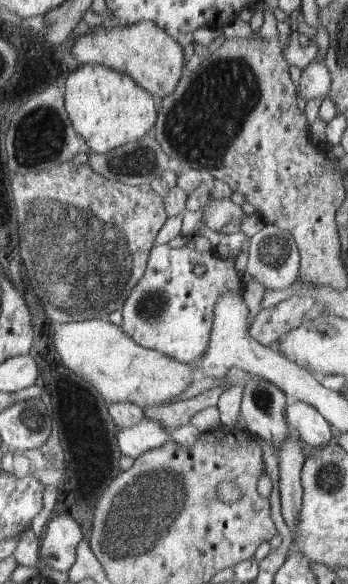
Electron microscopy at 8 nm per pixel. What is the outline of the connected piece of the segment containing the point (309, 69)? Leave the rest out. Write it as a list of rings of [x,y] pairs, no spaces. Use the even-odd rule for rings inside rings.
[[[311,62],[301,71],[299,81],[300,95],[307,101],[313,98],[328,97],[332,76],[325,62]]]

